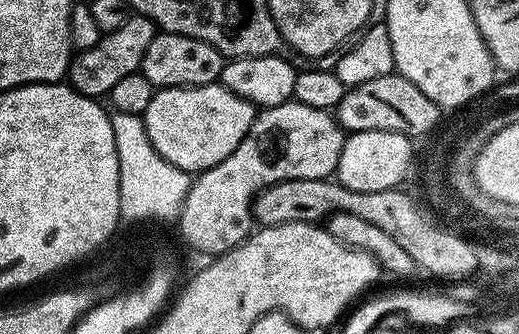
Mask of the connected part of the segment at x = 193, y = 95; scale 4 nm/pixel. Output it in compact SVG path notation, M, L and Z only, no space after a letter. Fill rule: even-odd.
M214 83L157 89L151 103L147 103L143 120L154 151L171 167L196 175L215 167L215 163L223 163L243 143L243 135L247 135L257 115L258 110L247 99L235 95L226 85Z

